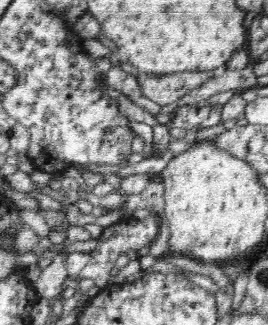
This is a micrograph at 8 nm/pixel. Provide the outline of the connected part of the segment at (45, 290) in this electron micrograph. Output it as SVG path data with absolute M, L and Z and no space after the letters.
M60 253L51 259L49 266L44 266L37 280L32 282L35 292L41 298L53 299L63 294L62 285L67 274L68 253Z

